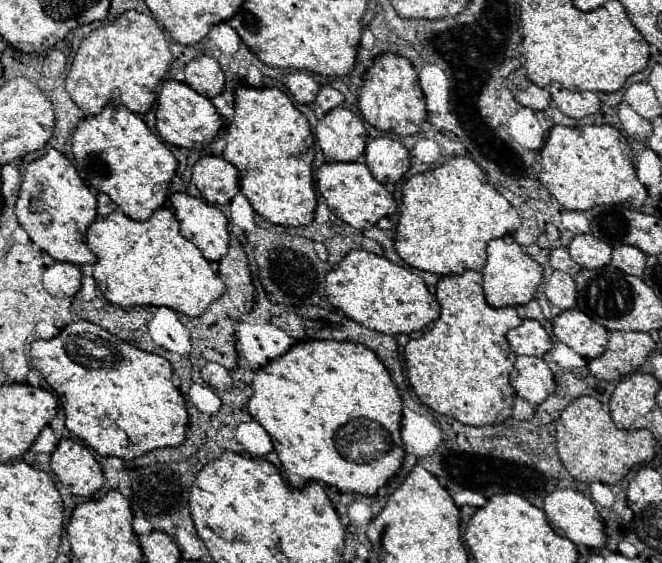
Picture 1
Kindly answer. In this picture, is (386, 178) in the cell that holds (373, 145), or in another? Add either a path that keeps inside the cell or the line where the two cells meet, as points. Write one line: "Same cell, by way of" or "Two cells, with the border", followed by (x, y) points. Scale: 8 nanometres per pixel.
Same cell, by way of (393, 173)

